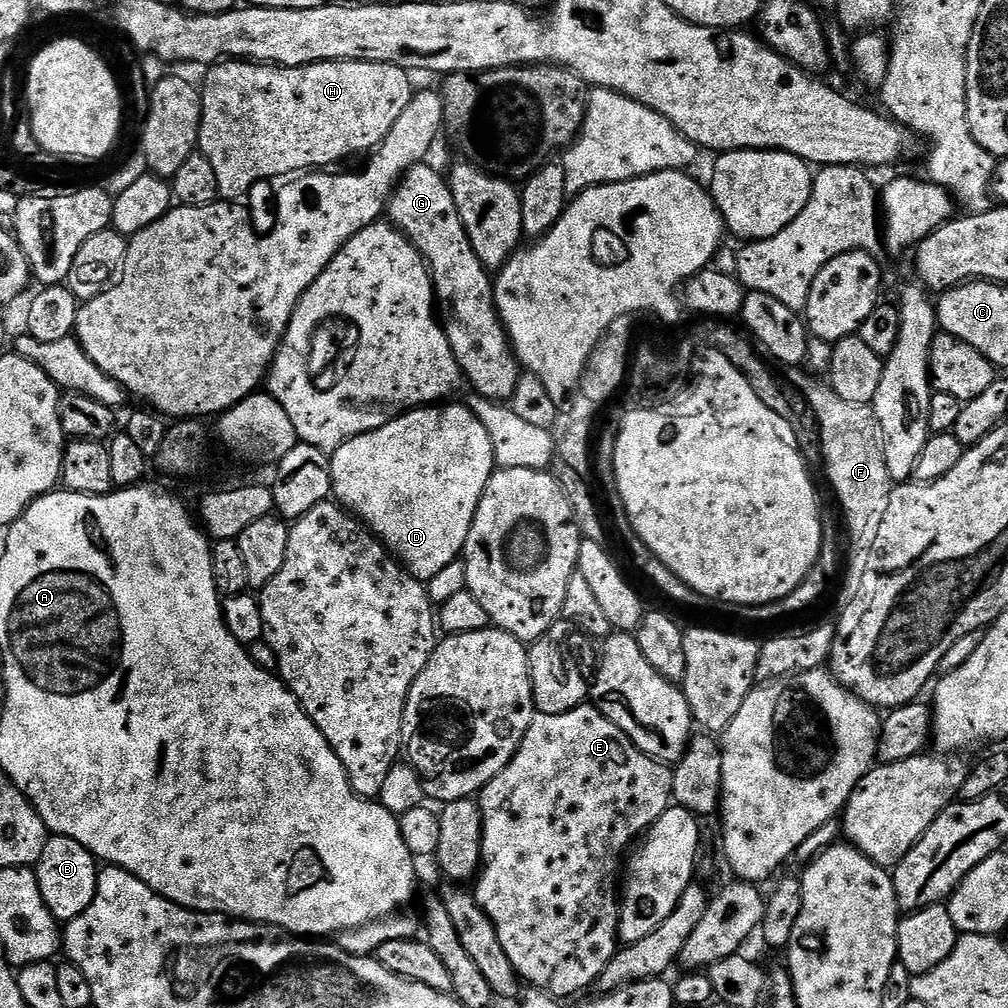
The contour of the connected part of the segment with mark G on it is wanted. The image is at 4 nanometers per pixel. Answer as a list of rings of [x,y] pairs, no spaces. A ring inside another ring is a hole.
[[[421,162],[404,173],[388,202],[387,219],[409,237],[418,251],[424,255],[424,262],[432,274],[432,287],[436,290],[438,308],[446,325],[452,353],[460,364],[461,373],[466,377],[467,383],[469,380],[476,387],[475,395],[485,396],[493,402],[511,401],[522,375],[522,364],[514,351],[510,333],[504,327],[500,312],[496,309],[493,277],[491,275],[488,277],[489,269],[480,261],[476,247],[472,245],[466,234],[466,226],[462,222],[447,179],[443,175],[439,176],[434,169],[427,168],[428,166],[427,163]]]

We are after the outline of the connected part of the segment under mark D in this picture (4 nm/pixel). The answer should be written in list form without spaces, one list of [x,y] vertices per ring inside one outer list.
[[[452,403],[413,408],[378,430],[350,438],[330,456],[332,496],[359,517],[421,582],[434,578],[438,570],[450,566],[463,553],[478,502],[492,473],[497,471],[494,446],[486,426],[482,426],[467,403]]]

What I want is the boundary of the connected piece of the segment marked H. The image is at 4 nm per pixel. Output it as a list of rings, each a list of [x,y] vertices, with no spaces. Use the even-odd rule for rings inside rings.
[[[327,60],[321,64],[307,64],[305,68],[286,68],[277,71],[276,80],[280,83],[280,93],[277,96],[268,96],[260,100],[260,71],[261,65],[256,62],[220,62],[207,69],[208,77],[204,80],[204,88],[200,92],[200,138],[198,141],[199,155],[204,156],[214,166],[214,178],[218,178],[218,190],[225,201],[236,202],[244,196],[259,180],[272,180],[275,176],[288,178],[293,174],[304,174],[309,170],[324,170],[328,164],[336,164],[355,152],[368,152],[380,147],[384,139],[390,134],[394,122],[398,122],[398,114],[410,106],[410,98],[414,91],[412,80],[405,69],[397,64],[375,64],[365,60]]]

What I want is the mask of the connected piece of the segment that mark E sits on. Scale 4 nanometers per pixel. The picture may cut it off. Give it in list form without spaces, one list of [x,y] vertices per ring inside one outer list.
[[[581,706],[566,714],[533,715],[530,730],[526,730],[506,770],[502,770],[502,774],[495,776],[478,793],[480,813],[484,819],[484,858],[478,879],[474,884],[475,898],[482,906],[482,910],[486,910],[486,914],[494,922],[494,930],[498,930],[498,940],[502,942],[502,950],[506,950],[506,958],[510,958],[521,981],[533,989],[557,998],[572,996],[575,992],[590,987],[591,984],[593,987],[599,981],[602,970],[606,970],[606,966],[616,957],[620,940],[620,905],[622,903],[618,881],[622,876],[622,865],[625,863],[626,853],[633,847],[632,839],[636,835],[639,837],[647,833],[652,824],[658,822],[660,815],[673,803],[673,769],[669,765],[661,764],[659,760],[652,759],[642,750],[638,750],[638,746],[634,746],[632,739],[623,730],[614,726],[610,718],[600,713],[599,707],[588,707]]]

